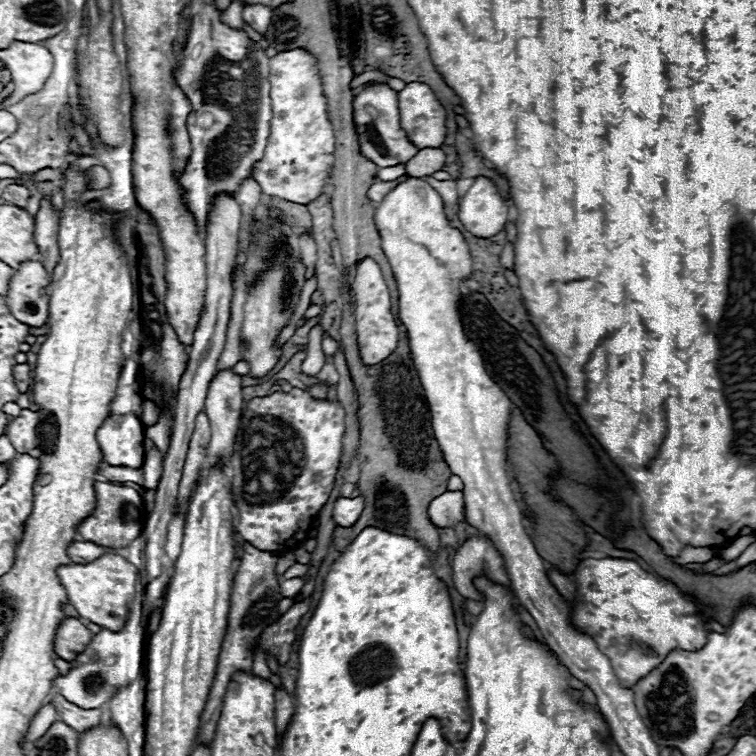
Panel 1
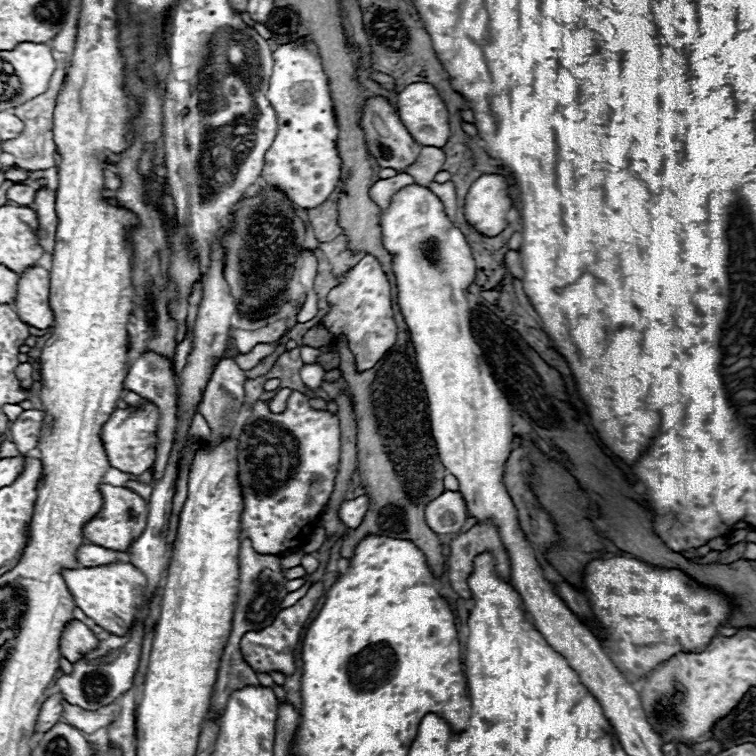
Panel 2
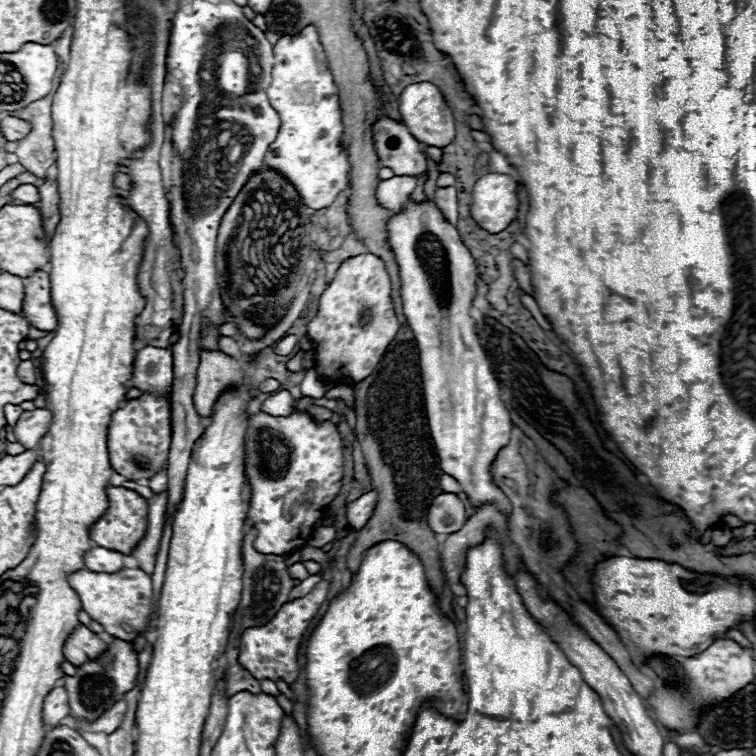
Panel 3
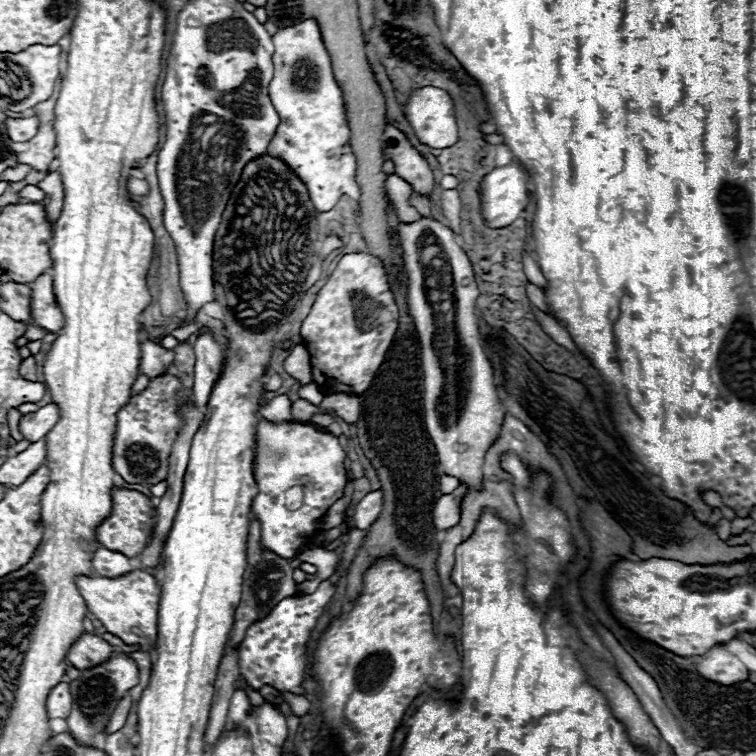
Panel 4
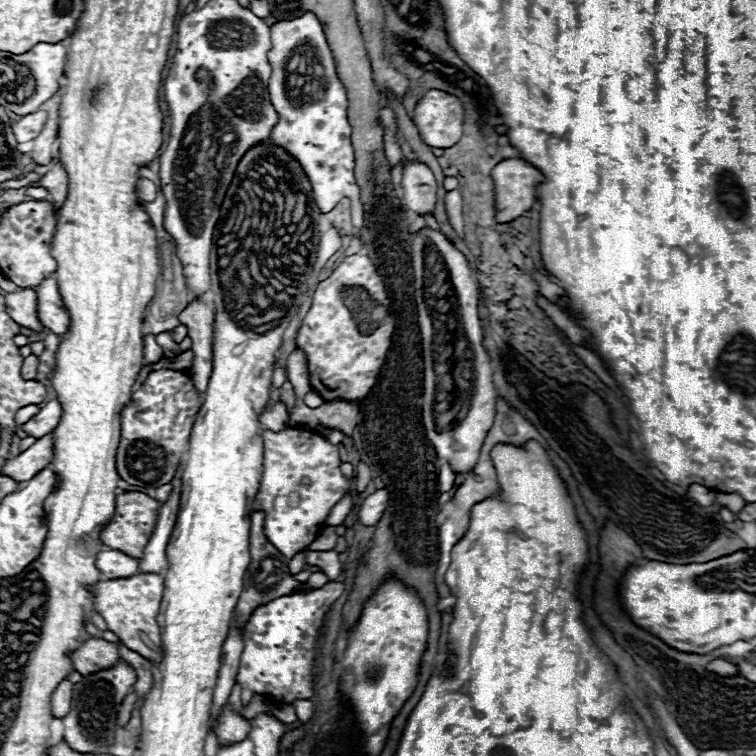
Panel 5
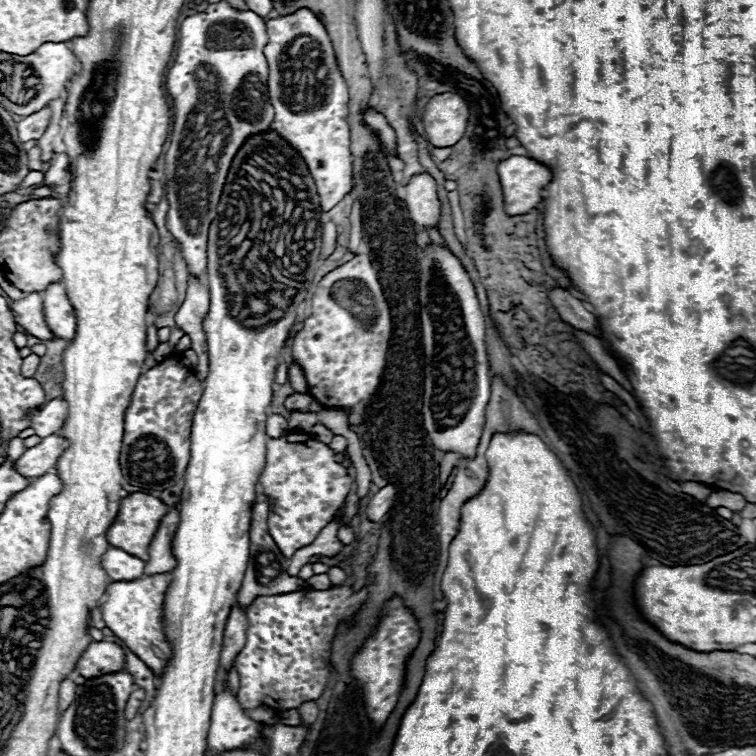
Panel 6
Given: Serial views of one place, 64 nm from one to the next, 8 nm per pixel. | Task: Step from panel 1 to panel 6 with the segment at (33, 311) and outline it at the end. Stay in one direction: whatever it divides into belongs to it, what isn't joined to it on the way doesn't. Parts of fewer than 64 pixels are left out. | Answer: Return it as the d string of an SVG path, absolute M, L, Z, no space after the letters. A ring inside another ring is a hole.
M60 282L50 284L40 292L44 304L44 320L54 336L58 338L74 338L76 332L76 316L66 298L64 286Z

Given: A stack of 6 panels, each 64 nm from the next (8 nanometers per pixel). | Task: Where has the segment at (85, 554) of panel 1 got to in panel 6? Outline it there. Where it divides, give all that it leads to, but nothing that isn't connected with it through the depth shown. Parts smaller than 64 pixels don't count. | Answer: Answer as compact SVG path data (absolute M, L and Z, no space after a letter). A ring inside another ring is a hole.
M110 548L102 554L102 568L112 580L134 580L134 576L144 574L144 562L120 548Z

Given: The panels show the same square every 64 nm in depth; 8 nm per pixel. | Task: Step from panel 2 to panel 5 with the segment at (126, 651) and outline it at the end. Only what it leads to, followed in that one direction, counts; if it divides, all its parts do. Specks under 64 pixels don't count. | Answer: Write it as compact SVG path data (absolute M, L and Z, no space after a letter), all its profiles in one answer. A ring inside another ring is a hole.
M118 660L112 668L92 672L82 678L82 682L74 684L72 688L72 708L64 722L64 740L74 748L76 752L102 752L102 748L110 746L114 738L110 738L112 732L116 732L116 714L120 702L130 694L130 688L136 684L136 672L130 664L124 660Z

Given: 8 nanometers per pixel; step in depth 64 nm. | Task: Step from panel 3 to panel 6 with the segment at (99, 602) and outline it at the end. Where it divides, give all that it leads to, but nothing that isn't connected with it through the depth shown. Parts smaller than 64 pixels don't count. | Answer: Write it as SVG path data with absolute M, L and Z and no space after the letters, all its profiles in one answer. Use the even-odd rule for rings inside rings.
M156 574L156 576L144 576L136 580L124 580L124 582L110 582L106 586L106 600L100 604L102 616L106 626L118 636L140 660L144 660L156 674L162 674L164 664L170 658L170 646L166 642L166 636L162 632L162 602L168 588L170 576Z

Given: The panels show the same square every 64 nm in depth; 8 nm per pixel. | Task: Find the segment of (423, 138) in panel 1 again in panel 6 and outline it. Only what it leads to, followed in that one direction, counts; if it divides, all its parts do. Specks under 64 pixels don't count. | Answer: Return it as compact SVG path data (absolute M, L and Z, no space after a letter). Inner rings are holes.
M452 92L434 94L422 112L422 126L428 142L436 148L454 146L466 130L468 116L470 110L462 96Z

